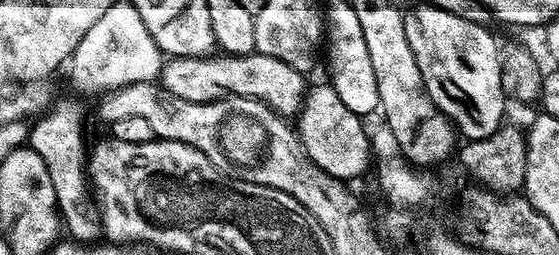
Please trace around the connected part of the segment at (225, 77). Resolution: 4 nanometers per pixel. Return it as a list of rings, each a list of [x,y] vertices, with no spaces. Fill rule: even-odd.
[[[253,52],[250,55],[218,55],[201,58],[168,58],[160,68],[159,83],[175,97],[187,101],[210,103],[222,96],[235,95],[246,99],[259,99],[284,117],[296,116],[307,96],[304,74],[285,62],[267,54]],[[220,55],[219,57],[217,57]]]

